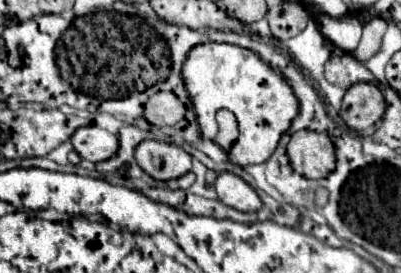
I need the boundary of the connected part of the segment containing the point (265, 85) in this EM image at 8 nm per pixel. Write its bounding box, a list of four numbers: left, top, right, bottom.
[183,45,299,165]

